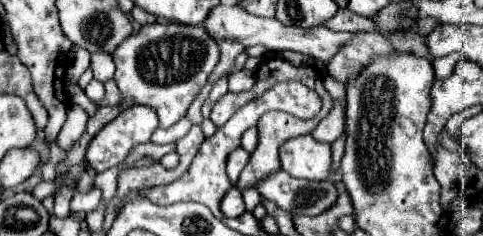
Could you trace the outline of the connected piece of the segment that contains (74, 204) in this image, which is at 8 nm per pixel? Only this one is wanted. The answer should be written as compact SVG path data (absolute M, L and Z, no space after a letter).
M94 188L94 190L90 190L88 194L78 192L78 194L74 194L74 198L72 198L72 202L70 202L70 208L72 208L72 210L78 210L78 212L92 212L92 210L98 208L98 202L100 202L100 200L102 200L100 188Z

